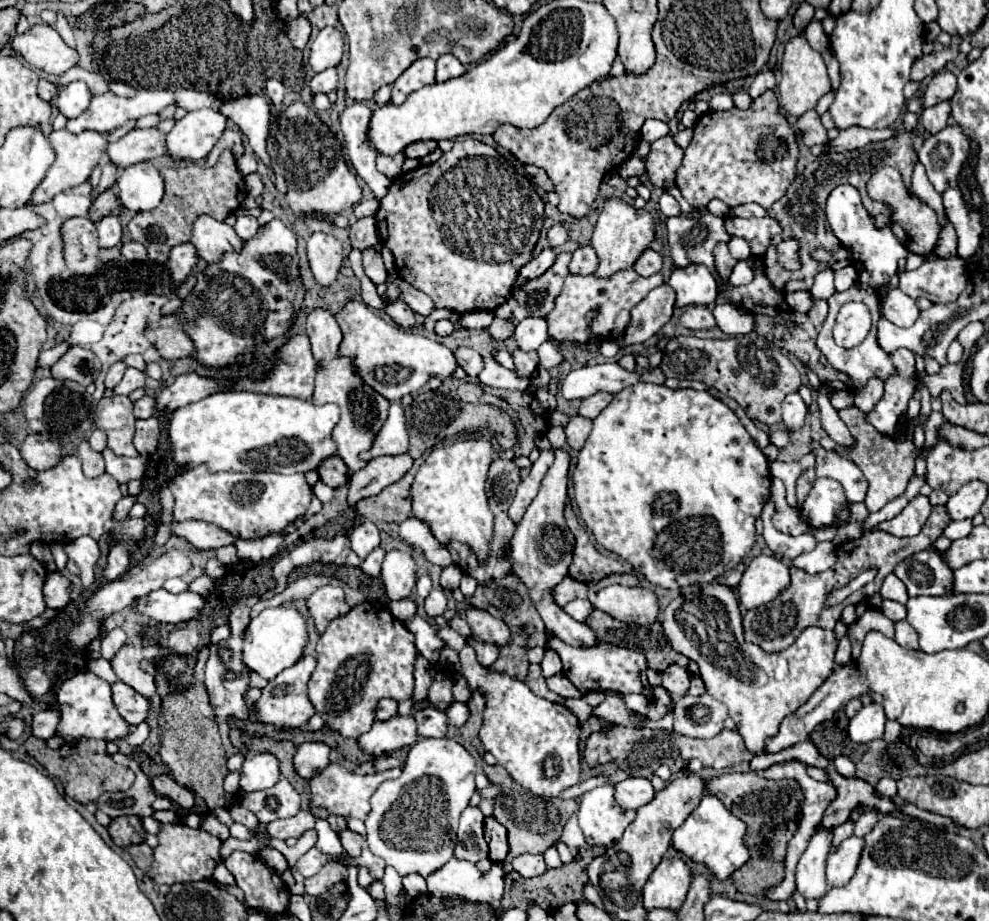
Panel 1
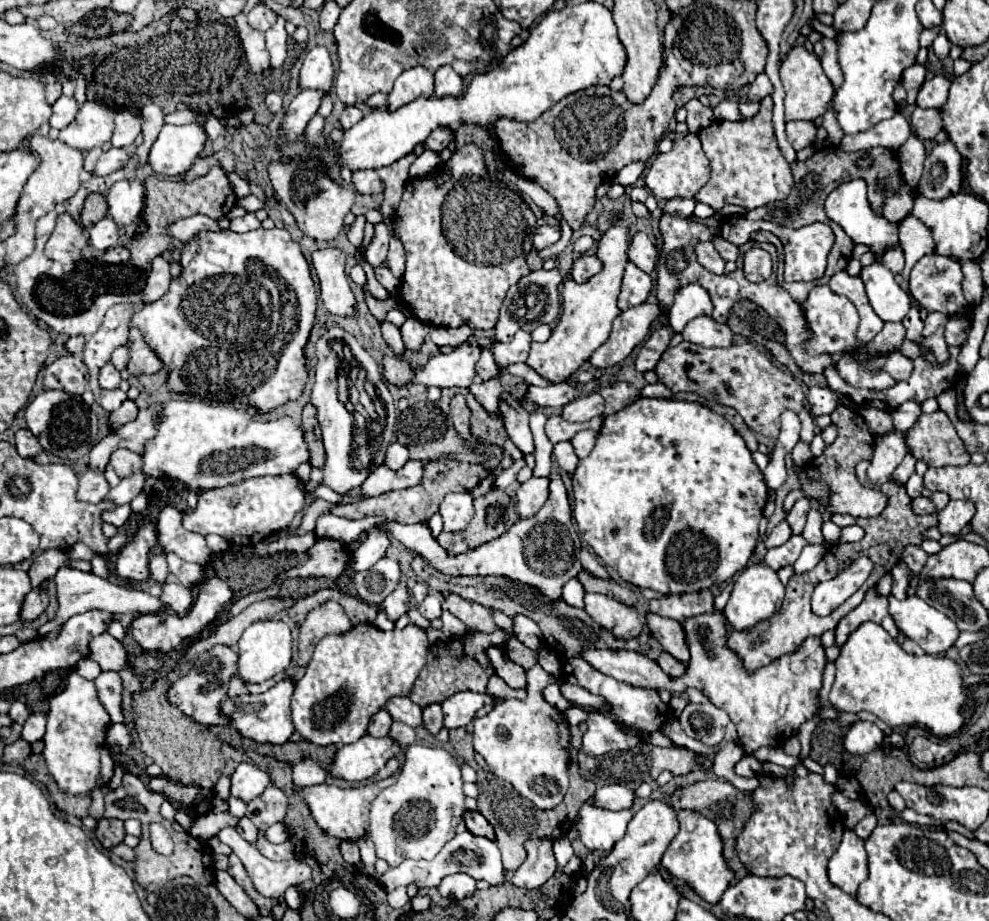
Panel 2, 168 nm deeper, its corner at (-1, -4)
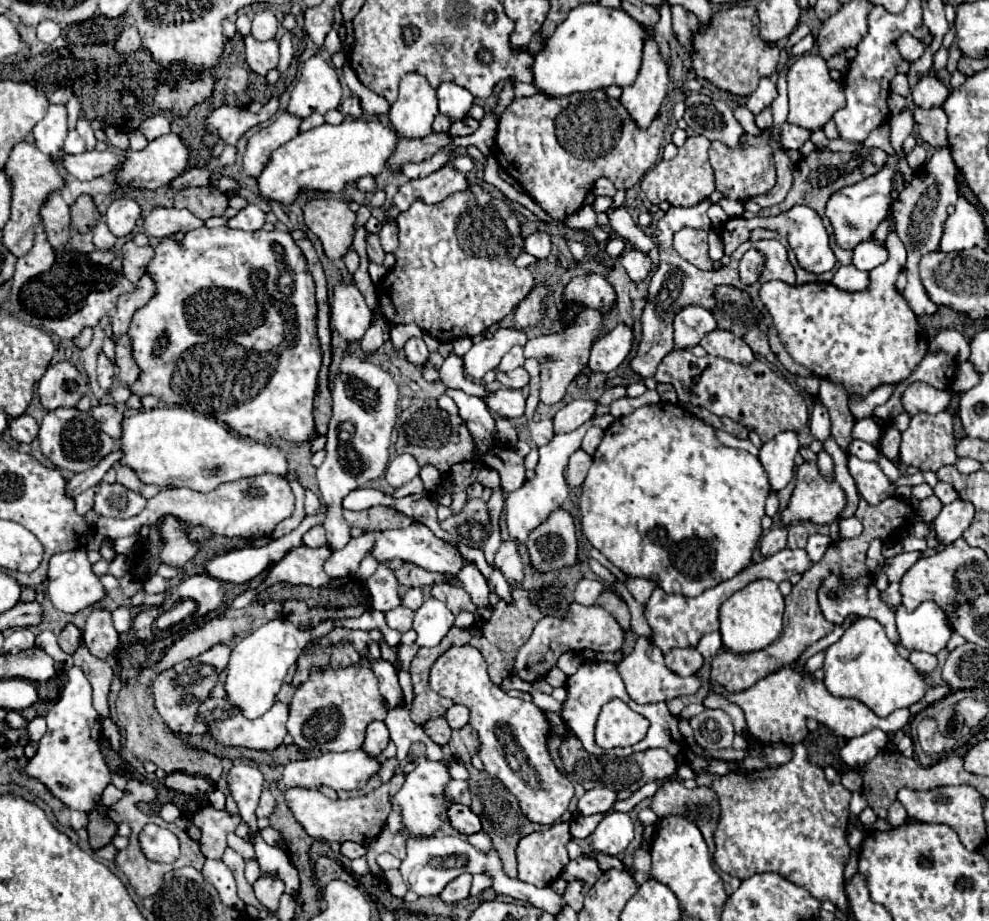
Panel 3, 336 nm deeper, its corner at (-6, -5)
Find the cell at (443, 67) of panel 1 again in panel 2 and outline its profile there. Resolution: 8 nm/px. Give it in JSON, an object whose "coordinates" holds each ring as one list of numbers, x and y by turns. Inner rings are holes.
{"coordinates":[[442,66,438,68,438,72,434,74,434,84,436,84,436,98,446,98,446,96,458,96,464,90,462,78,450,68,450,66]]}

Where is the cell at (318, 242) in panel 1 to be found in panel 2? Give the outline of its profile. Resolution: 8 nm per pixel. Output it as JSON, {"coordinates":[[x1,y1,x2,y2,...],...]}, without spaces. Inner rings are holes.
{"coordinates":[[324,248,314,252,312,262,320,278,320,298,324,308,334,316,354,316,356,298,344,272,344,254,338,248]]}

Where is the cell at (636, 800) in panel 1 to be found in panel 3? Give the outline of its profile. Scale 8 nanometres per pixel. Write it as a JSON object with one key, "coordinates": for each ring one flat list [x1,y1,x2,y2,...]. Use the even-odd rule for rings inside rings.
{"coordinates":[[597,787,587,791,577,805,579,815,595,815,595,813,607,813,617,803,617,793,607,787]]}

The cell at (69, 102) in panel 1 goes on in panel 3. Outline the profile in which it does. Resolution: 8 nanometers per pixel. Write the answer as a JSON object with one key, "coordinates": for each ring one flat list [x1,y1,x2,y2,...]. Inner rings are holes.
{"coordinates":[[49,105,47,115,33,127,33,137,43,153,55,155,67,137,67,107]]}

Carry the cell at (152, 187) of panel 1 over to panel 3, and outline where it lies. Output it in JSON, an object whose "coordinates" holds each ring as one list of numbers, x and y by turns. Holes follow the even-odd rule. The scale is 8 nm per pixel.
{"coordinates":[[123,195,107,207,105,217,111,233,117,237,125,237,133,231,137,219,141,217,141,207,135,199,131,199,129,195]]}

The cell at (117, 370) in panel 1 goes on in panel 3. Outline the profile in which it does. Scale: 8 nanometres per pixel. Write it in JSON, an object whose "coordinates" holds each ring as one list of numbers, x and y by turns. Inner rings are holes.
{"coordinates":[[103,353,99,355,99,361,97,361,97,379,99,379,99,385,103,391,109,391,115,381,115,369]]}

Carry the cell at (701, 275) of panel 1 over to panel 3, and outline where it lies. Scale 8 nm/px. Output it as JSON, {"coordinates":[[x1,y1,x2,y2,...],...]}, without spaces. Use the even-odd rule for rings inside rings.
{"coordinates":[[689,305,675,315,673,327,675,327,675,347,687,349,697,345,707,331,713,331,717,327,717,323,713,319,713,313,707,311,705,307]]}

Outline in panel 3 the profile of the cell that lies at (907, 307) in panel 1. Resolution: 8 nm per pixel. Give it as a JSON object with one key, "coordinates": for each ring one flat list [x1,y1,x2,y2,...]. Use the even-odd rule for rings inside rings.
{"coordinates":[[885,165,883,171,855,183,849,187,839,189,835,195,831,195,831,199,827,201,827,217,835,229,835,237,837,237,837,245,843,249,853,249,859,243,871,239,873,231,877,229,877,225,885,219,885,215,889,213,889,191,891,191,891,179,893,179,893,171]]}

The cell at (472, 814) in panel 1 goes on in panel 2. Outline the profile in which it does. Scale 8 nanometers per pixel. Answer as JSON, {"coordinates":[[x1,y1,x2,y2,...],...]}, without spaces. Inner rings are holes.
{"coordinates":[[470,832,456,834,436,854,434,860,404,860,400,866,388,870,380,878,380,884,386,888,386,892,390,892,398,886,408,886,408,884,416,884,418,888,438,888,444,876,450,876,450,874,456,874,456,872,464,872,464,874,472,876,474,880,486,880,490,886,506,884,504,868,502,868,502,862,500,862,500,850,498,850,496,842,492,842,488,838,478,838]]}

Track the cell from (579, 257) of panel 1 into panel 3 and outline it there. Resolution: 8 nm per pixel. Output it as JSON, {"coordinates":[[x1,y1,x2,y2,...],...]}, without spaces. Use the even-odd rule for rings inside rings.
{"coordinates":[[583,273,567,285,565,301,581,301,585,307,609,311,615,303,615,291,603,273]]}

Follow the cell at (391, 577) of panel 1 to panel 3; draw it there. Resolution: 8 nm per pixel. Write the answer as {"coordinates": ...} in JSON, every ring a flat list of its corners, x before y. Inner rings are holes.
{"coordinates":[[399,605,397,609,391,609,391,611,385,613,385,621,387,621,387,625,391,629,397,629,397,631,405,633,413,625,413,611,407,609,407,607,403,607,403,605]]}

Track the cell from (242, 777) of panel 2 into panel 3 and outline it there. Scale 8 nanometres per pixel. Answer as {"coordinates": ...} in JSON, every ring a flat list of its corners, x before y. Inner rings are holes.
{"coordinates":[[239,763,239,765,233,765,229,775,227,775,227,781,229,781,229,789,231,789,231,795,235,799,235,803,239,803,239,813,243,815,243,821,247,821,247,825,251,827,251,833,257,835,257,825,255,825,255,799,261,797,261,791,263,791,263,773,253,767,253,765,245,765,245,763]]}

